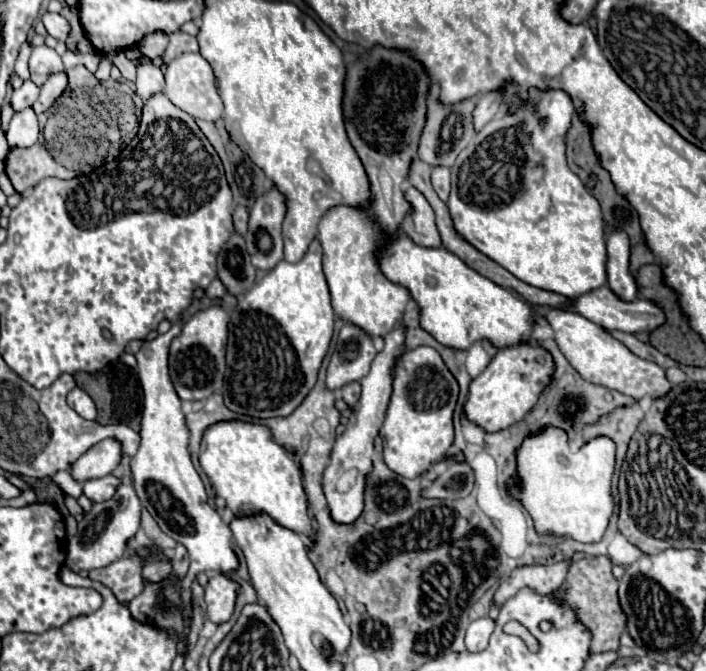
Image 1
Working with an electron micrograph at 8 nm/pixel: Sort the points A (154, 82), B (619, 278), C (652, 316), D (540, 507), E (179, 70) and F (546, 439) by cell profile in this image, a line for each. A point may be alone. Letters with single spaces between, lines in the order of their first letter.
A
B
C
D F
E

